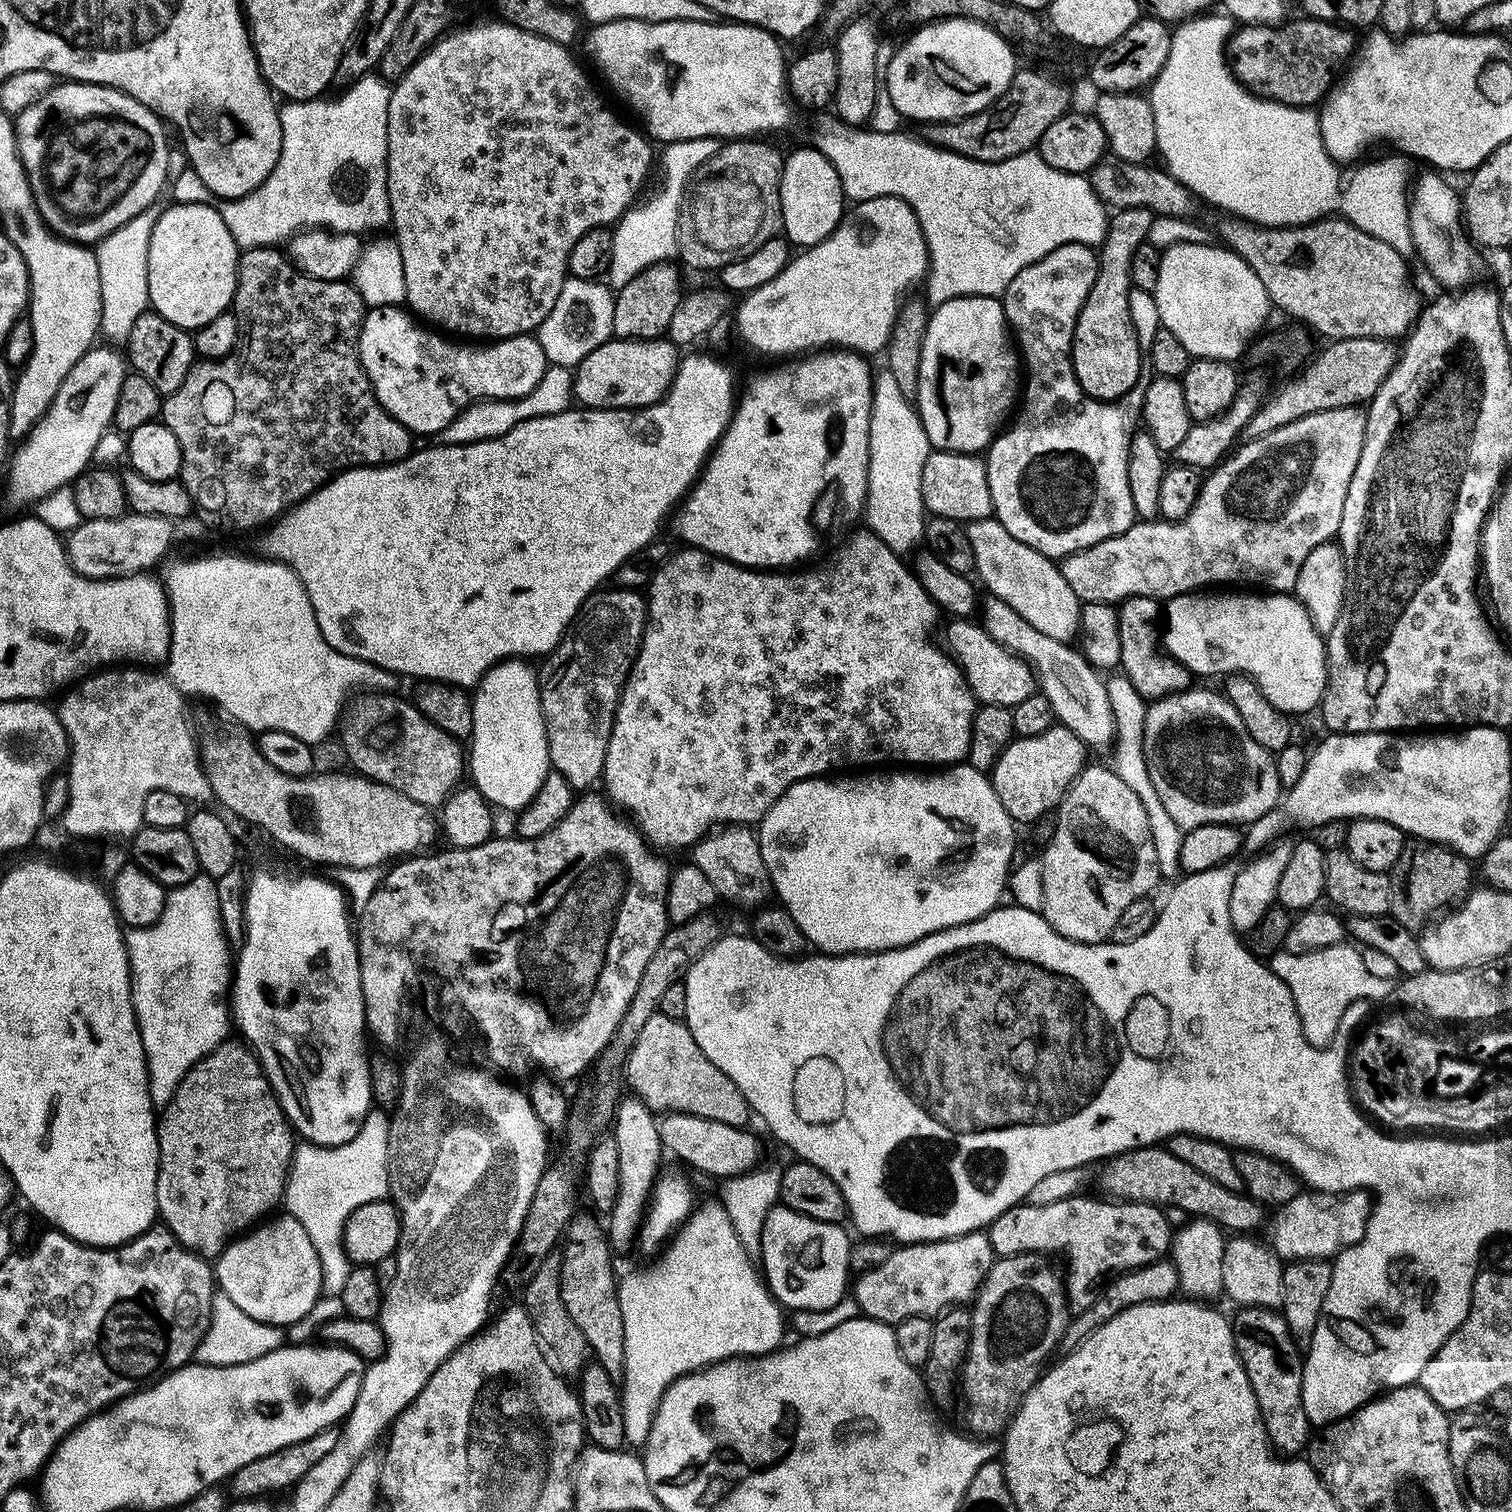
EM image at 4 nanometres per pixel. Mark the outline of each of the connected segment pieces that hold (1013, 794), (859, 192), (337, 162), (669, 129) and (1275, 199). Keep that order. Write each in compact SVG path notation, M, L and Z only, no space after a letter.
M1054 726L1046 734L1021 736L1002 750L990 779L1002 806L1013 821L1031 822L1051 813L1086 766L1086 745L1069 728Z
M833 122L825 126L824 132L817 134L814 144L834 166L834 170L838 170L844 195L849 201L893 196L904 200L910 210L914 210L928 243L926 300L929 305L937 306L959 296L1003 297L1018 270L1026 270L1026 266L1058 250L1058 246L1099 246L1103 242L1110 216L1106 205L1091 188L1087 175L1054 170L1054 166L1046 166L1046 162L1042 162L1036 150L1006 158L1006 162L991 164L955 156L944 148L935 148L923 138L915 140L912 136L904 135L903 131L878 134Z
M369 74L360 80L353 80L345 88L348 89L341 96L334 97L333 100L328 100L329 98L294 100L279 105L280 125L282 126L282 150L278 154L278 162L274 166L274 170L270 170L270 178L266 178L266 182L262 182L262 186L258 186L250 194L246 194L237 200L225 200L219 205L222 222L226 222L226 230L230 230L237 249L280 246L305 229L326 228L330 232L365 234L364 232L372 232L375 228L387 229L389 227L392 211L388 201L388 107L392 97L392 88L389 81L376 74Z
M611 20L595 25L591 31L588 48L597 70L644 119L643 131L653 141L671 142L707 136L715 136L724 142L764 138L767 132L782 131L792 120L793 105L786 83L782 44L765 28L739 22Z
M1205 14L1175 25L1170 42L1170 58L1166 58L1166 66L1156 75L1150 85L1150 99L1154 110L1154 126L1156 127L1156 147L1158 156L1164 159L1163 167L1172 174L1174 179L1188 187L1195 196L1199 196L1205 205L1221 212L1231 212L1233 216L1258 224L1265 228L1282 228L1297 224L1311 224L1321 219L1332 208L1336 195L1340 192L1340 172L1337 161L1332 160L1324 148L1321 138L1319 115L1306 108L1295 108L1289 104L1279 104L1266 100L1263 96L1249 92L1232 73L1226 55L1226 45L1234 31L1234 21L1227 14Z

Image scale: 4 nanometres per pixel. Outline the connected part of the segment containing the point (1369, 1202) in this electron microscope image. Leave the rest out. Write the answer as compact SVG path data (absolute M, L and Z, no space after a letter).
M1302 1190L1290 1198L1290 1202L1283 1204L1273 1220L1271 1217L1267 1243L1284 1262L1335 1258L1345 1248L1359 1244L1372 1213L1373 1203L1373 1197L1364 1190L1341 1192L1339 1195Z

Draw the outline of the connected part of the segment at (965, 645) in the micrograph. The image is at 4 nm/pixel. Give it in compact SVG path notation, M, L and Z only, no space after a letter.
M952 618L947 621L948 629L944 632L943 647L949 656L960 666L968 689L980 704L993 704L1003 708L1013 708L1018 702L1030 698L1037 691L1038 685L1031 664L1020 656L1013 656L979 623L971 624L968 618Z

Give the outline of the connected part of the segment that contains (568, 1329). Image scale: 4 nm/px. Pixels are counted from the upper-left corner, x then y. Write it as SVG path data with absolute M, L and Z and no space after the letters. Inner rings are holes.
M559 1251L550 1253L542 1258L542 1266L523 1285L522 1303L528 1310L528 1317L532 1319L532 1325L536 1328L539 1343L550 1353L555 1367L565 1377L572 1378L590 1360L590 1349L586 1338L570 1318L566 1306L562 1302L562 1290L560 1289L560 1275L562 1274L563 1258ZM552 1351L552 1352L551 1352Z

